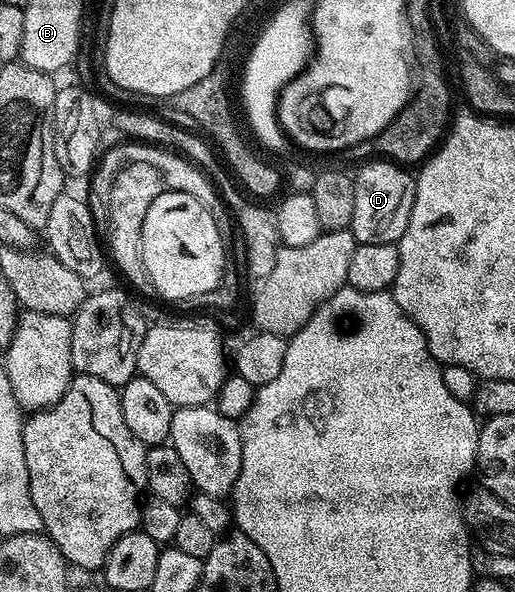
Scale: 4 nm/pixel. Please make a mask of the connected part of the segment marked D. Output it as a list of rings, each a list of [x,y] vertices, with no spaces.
[[[385,159],[371,160],[359,169],[362,170],[353,174],[356,208],[352,210],[349,230],[359,245],[393,245],[404,235],[404,227],[408,227],[408,215],[412,215],[415,174],[409,168]]]

